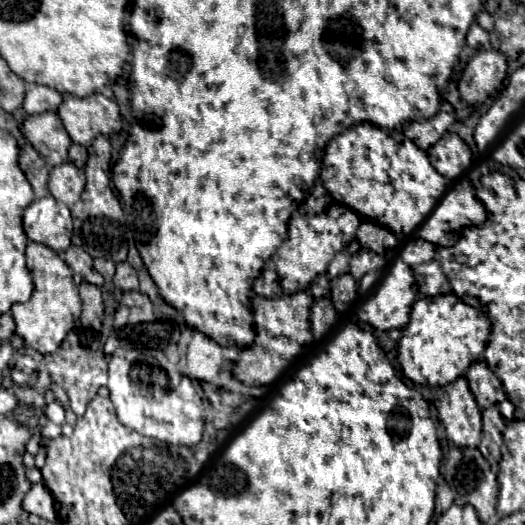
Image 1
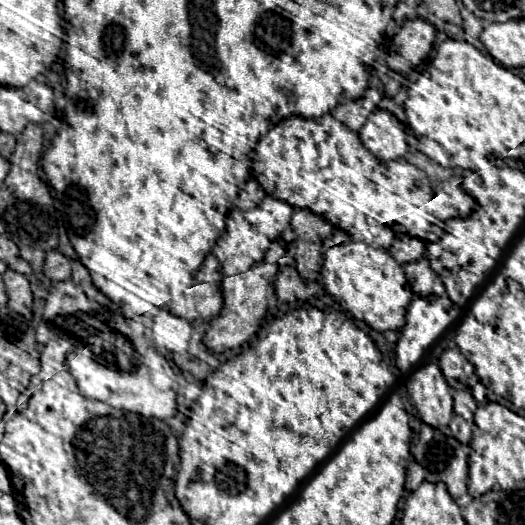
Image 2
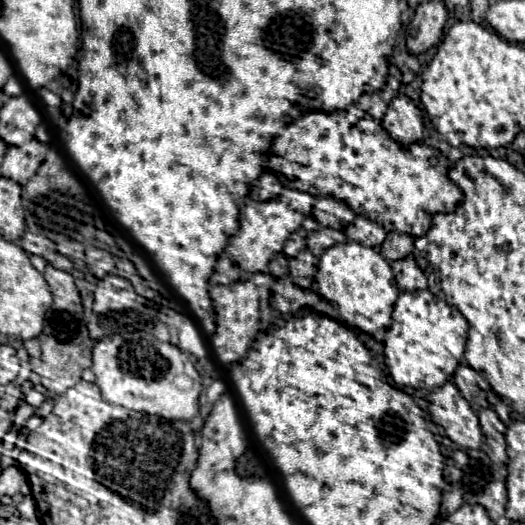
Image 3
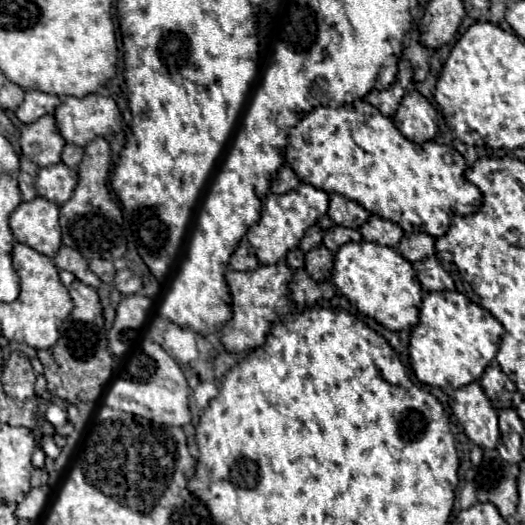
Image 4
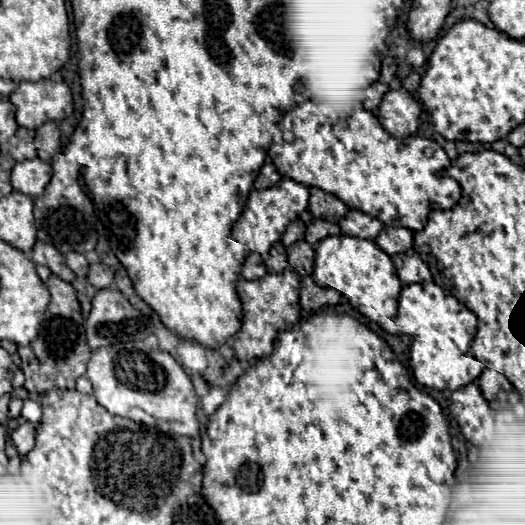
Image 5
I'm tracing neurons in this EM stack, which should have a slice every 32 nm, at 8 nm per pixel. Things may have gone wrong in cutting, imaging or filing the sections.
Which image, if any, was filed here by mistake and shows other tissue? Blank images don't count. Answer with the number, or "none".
none

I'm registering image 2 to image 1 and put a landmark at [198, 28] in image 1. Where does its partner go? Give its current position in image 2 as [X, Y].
[130, 2]

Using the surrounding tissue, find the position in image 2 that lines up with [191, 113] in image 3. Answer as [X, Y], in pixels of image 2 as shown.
[190, 108]

